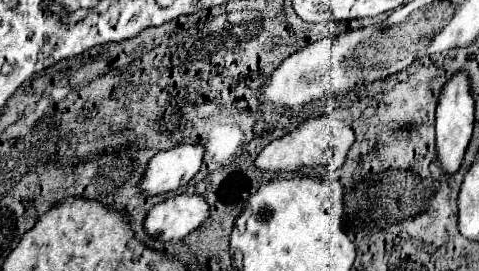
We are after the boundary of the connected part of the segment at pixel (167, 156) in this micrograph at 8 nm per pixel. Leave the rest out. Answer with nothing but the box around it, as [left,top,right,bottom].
[141,144,203,194]

